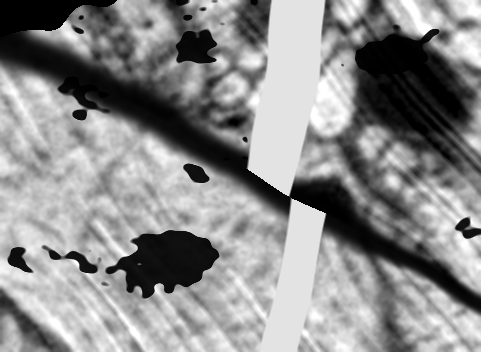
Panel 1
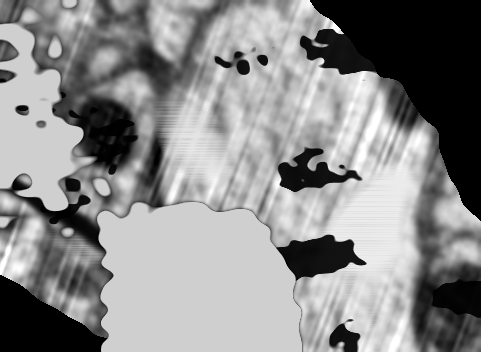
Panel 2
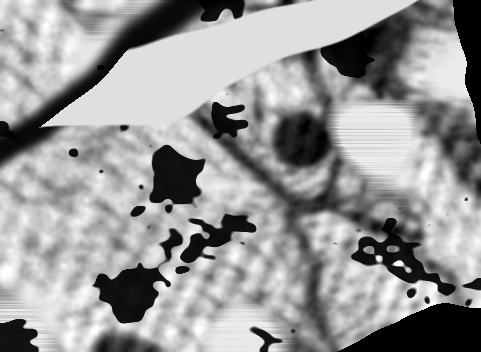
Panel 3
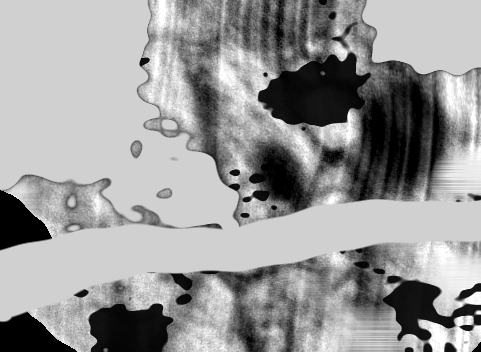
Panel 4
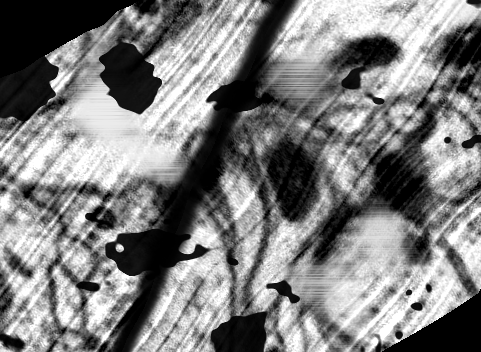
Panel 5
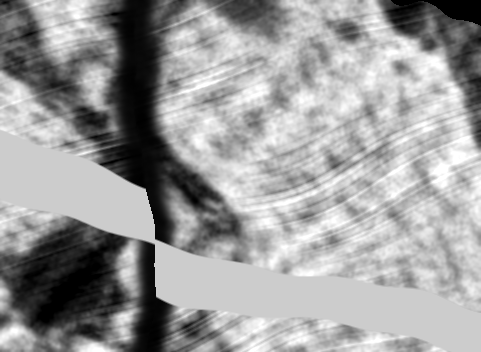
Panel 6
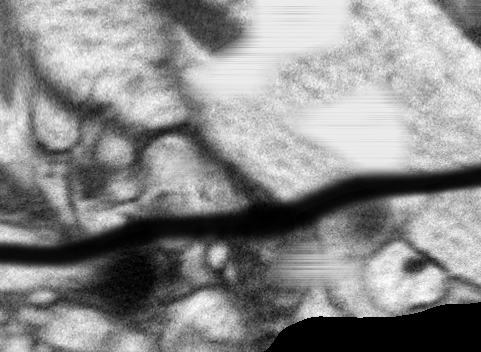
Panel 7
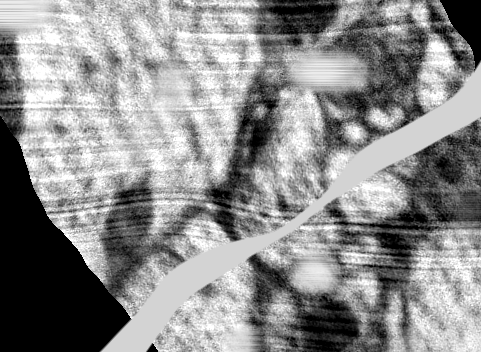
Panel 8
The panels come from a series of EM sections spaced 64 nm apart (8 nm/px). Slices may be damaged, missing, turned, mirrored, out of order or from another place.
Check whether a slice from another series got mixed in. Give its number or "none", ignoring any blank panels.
5

